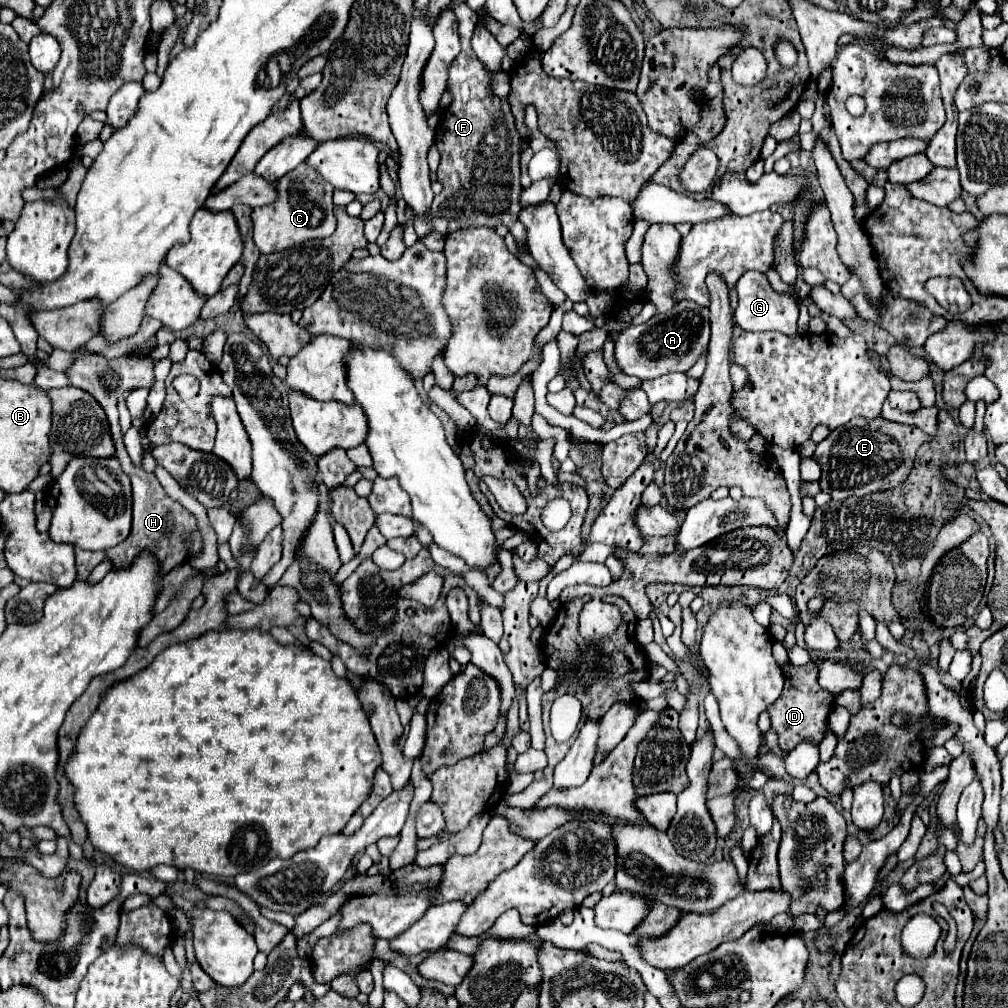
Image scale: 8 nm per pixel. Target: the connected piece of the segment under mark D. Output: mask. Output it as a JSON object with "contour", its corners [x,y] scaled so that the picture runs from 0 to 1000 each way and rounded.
{"contour":[[[779,660],[777,668],[779,668],[777,691],[773,691],[773,695],[769,695],[769,699],[763,701],[763,707],[765,707],[765,721],[773,727],[773,741],[777,745],[785,745],[793,735],[801,731],[809,731],[809,735],[816,733],[828,689],[813,682],[811,660],[803,660],[803,662]]]}

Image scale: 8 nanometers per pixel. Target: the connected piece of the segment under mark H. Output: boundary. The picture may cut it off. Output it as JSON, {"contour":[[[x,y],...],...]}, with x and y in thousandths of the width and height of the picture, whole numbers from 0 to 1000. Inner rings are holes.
{"contour":[[[114,434],[114,441],[116,441],[116,453],[122,461],[122,467],[128,469],[132,481],[132,525],[122,539],[106,547],[106,553],[112,555],[114,563],[126,563],[130,561],[132,553],[142,545],[154,545],[154,549],[158,549],[158,555],[162,557],[162,568],[168,568],[174,561],[182,559],[182,553],[186,553],[186,545],[182,545],[182,529],[186,529],[186,525],[193,525],[195,517],[182,501],[178,501],[164,489],[164,485],[160,483],[160,479],[152,469],[134,465],[130,461],[130,455],[126,453],[120,434]]]}

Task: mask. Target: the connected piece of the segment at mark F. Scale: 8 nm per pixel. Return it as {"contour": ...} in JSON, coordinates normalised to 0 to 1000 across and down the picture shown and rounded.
{"contour":[[[461,3],[449,9],[453,13],[455,35],[457,35],[457,53],[451,63],[447,63],[445,74],[445,90],[449,94],[449,104],[439,110],[438,124],[432,130],[432,144],[438,152],[438,162],[434,168],[434,178],[439,182],[439,189],[432,193],[428,209],[422,213],[430,227],[445,233],[455,227],[463,225],[493,225],[501,223],[513,241],[521,241],[521,225],[515,219],[515,195],[517,195],[517,182],[515,182],[515,152],[517,152],[517,134],[511,128],[511,120],[507,114],[505,100],[495,100],[495,96],[483,96],[483,72],[479,72],[479,63],[467,53],[467,37],[473,25],[473,13],[467,11]]]}

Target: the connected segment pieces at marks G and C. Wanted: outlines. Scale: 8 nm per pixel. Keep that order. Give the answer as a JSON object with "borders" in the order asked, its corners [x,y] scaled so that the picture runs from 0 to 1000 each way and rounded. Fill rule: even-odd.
{"borders":[[[[749,269],[737,271],[733,275],[733,279],[729,281],[729,289],[733,295],[731,307],[729,307],[729,320],[733,324],[737,324],[739,328],[775,328],[783,334],[791,332],[793,307],[791,307],[789,297],[767,289],[767,285],[763,283],[763,279],[757,271],[749,271]]],[[[299,162],[277,180],[275,189],[277,189],[277,195],[273,201],[251,207],[251,239],[259,251],[277,251],[307,237],[320,237],[332,229],[332,211],[330,211],[330,199],[328,199],[330,186],[324,180],[320,180],[316,172],[313,172],[313,168]]]]}

